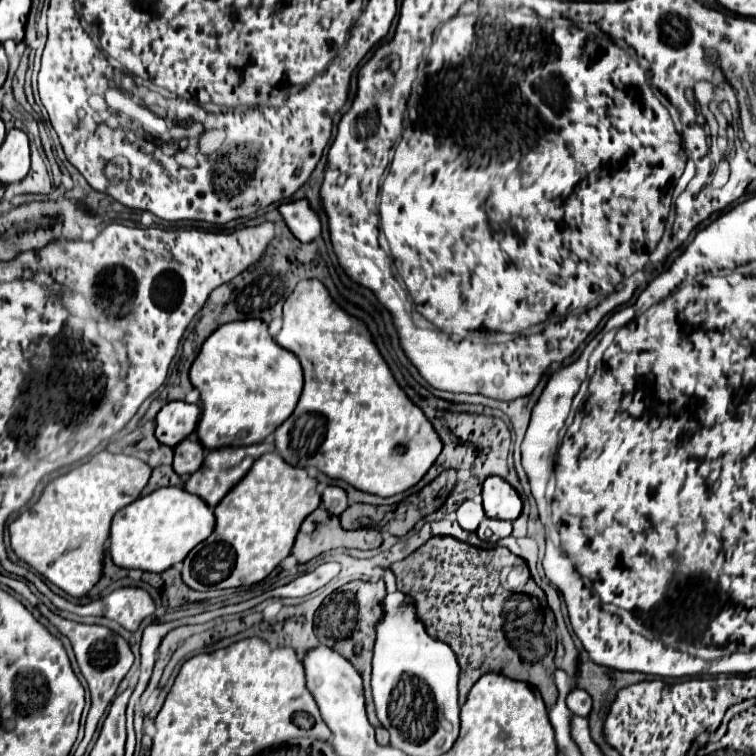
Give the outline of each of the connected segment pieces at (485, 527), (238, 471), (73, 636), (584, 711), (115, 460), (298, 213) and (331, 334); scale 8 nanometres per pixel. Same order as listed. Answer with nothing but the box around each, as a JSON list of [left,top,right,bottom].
[[476,519,512,543],[184,443,274,507],[44,611,134,737],[566,689,592,717],[8,453,150,595],[278,199,320,243],[274,279,442,497]]

